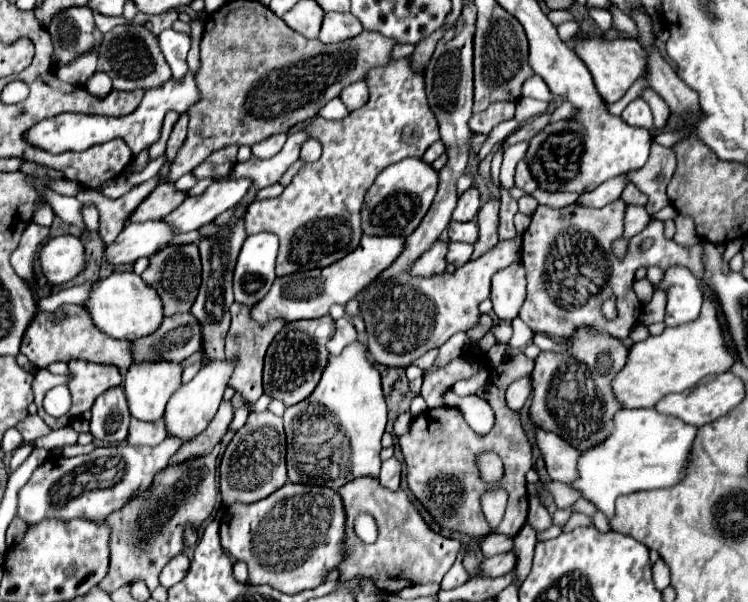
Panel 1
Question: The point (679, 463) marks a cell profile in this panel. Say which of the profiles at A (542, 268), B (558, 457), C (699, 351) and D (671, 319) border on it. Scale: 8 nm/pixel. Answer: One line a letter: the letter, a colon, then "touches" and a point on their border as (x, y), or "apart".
A: apart
B: touches (577, 469)
C: touches (639, 407)
D: apart

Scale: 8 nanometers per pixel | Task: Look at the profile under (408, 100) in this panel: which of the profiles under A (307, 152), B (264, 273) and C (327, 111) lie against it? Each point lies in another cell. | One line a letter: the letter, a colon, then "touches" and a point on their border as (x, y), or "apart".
A: touches (321, 150)
B: touches (277, 247)
C: touches (333, 119)

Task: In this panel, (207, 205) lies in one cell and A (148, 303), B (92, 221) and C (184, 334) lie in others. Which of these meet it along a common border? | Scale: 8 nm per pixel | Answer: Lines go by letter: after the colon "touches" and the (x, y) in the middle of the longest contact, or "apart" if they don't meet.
A: apart
B: apart
C: apart

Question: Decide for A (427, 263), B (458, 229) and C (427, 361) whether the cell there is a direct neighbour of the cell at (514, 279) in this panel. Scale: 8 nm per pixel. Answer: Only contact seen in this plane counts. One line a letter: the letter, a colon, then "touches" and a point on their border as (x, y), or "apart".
A: apart
B: apart
C: apart

